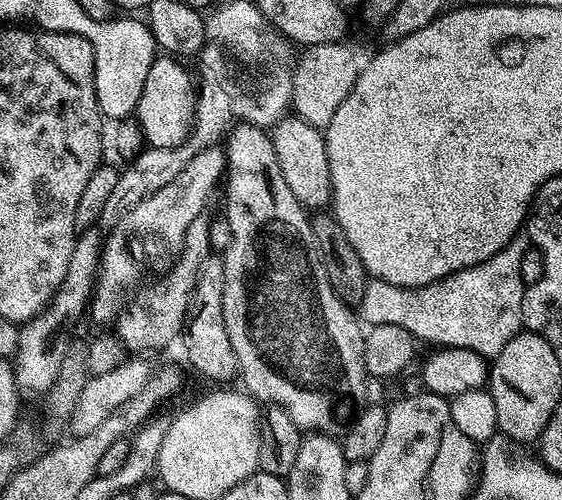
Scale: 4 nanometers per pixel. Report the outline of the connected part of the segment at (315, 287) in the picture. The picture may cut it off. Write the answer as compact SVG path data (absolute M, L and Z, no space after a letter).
M236 122L227 133L223 148L226 155L225 175L225 212L223 218L230 227L230 245L223 250L223 323L227 327L227 339L231 339L231 347L235 350L239 381L242 381L244 392L258 402L269 407L282 409L291 417L297 428L309 435L324 435L334 439L340 438L349 429L349 425L361 413L367 404L365 398L365 381L367 374L363 363L363 343L366 330L359 320L358 314L350 306L335 295L331 283L327 279L327 271L321 262L321 252L317 250L317 240L313 234L313 223L305 206L295 199L291 187L287 187L287 179L283 179L283 171L279 171L279 159L275 156L273 138L260 126L249 122Z

